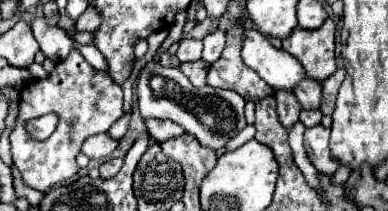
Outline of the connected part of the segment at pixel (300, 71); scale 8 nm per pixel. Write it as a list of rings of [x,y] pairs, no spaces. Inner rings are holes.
[[[248,29],[244,33],[242,59],[272,89],[294,91],[298,83],[306,77],[306,71],[296,57],[270,45],[270,41],[256,29]]]

